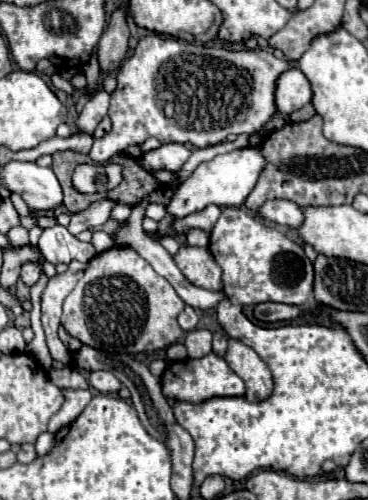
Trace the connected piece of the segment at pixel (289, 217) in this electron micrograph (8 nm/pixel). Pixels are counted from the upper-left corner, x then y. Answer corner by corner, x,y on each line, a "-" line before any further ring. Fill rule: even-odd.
269,200
267,204
263,204
259,214
269,222
285,224
291,228
299,228
305,222
303,208
291,200

